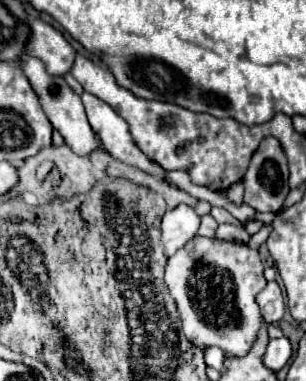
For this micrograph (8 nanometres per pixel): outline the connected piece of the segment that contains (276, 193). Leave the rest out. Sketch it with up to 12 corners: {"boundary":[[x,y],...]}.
{"boundary":[[275,137],[263,139],[243,177],[247,205],[279,211],[289,169]]}

